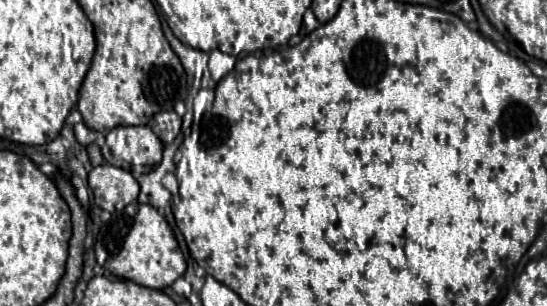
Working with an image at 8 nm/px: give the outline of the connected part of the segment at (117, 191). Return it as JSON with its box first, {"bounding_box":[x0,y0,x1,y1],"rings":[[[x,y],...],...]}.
{"bounding_box":[88,163,140,211],"rings":[[[110,163],[98,165],[88,175],[88,185],[94,191],[94,203],[106,211],[120,211],[138,199],[140,185],[126,169]]]}

